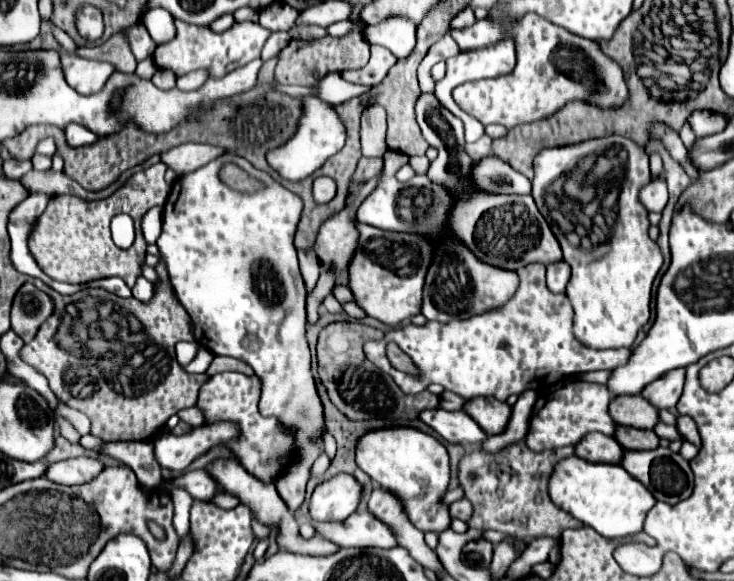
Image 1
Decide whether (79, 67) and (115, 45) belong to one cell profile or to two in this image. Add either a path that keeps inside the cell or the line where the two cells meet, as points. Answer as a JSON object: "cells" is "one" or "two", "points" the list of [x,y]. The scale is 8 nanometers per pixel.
{"cells":"two","points":[[77,55],[80,55],[81,57],[87,59],[113,63],[113,65],[116,67],[116,71]]}

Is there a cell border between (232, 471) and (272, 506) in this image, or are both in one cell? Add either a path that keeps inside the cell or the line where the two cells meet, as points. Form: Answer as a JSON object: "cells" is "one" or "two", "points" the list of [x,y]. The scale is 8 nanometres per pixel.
{"cells":"one","points":[[252,495]]}

